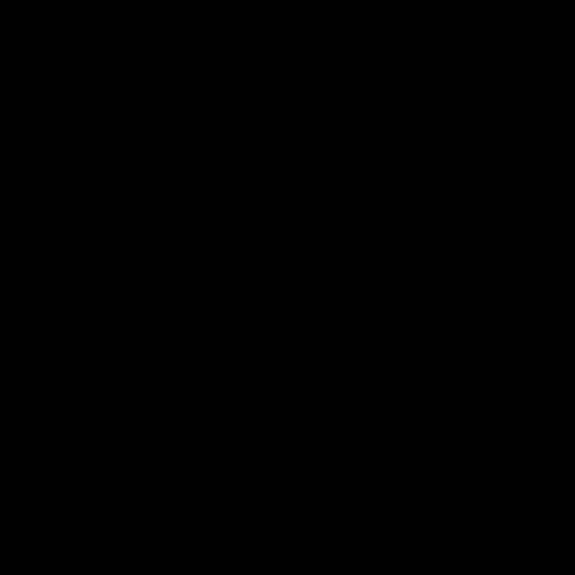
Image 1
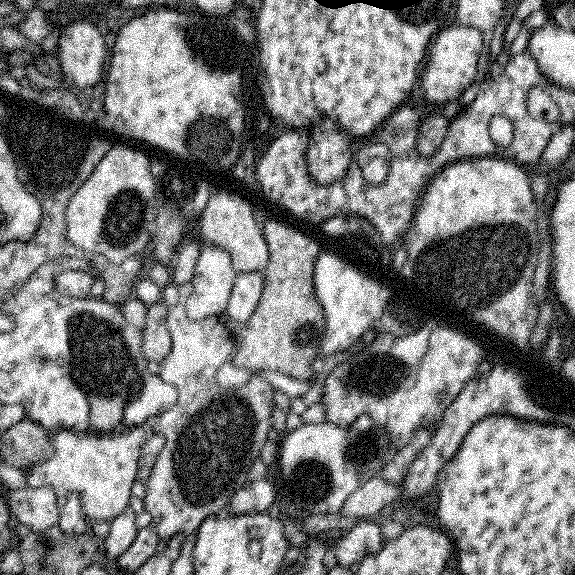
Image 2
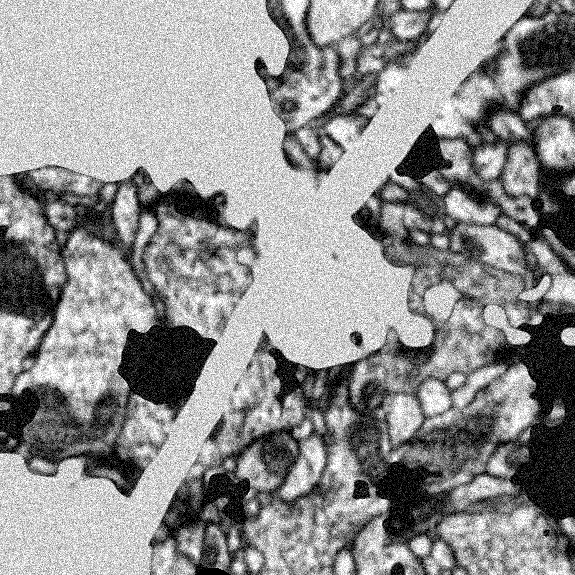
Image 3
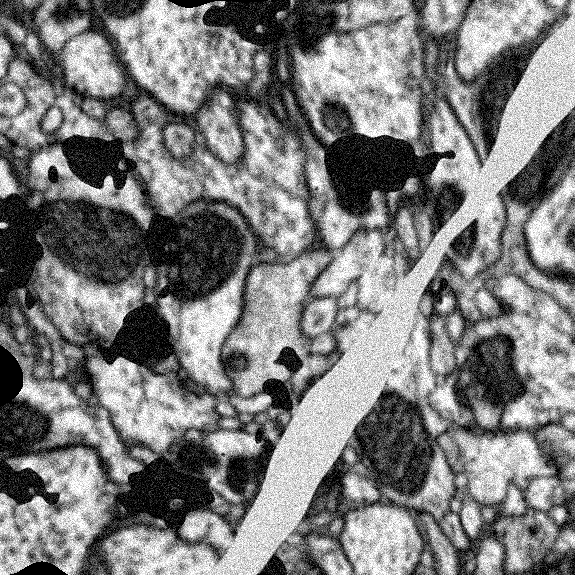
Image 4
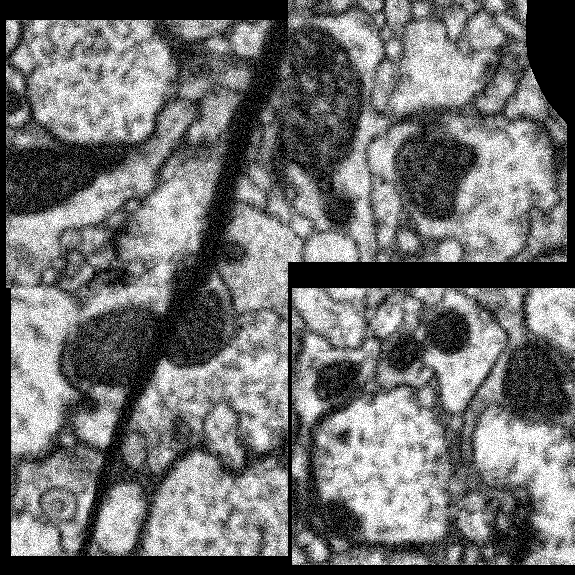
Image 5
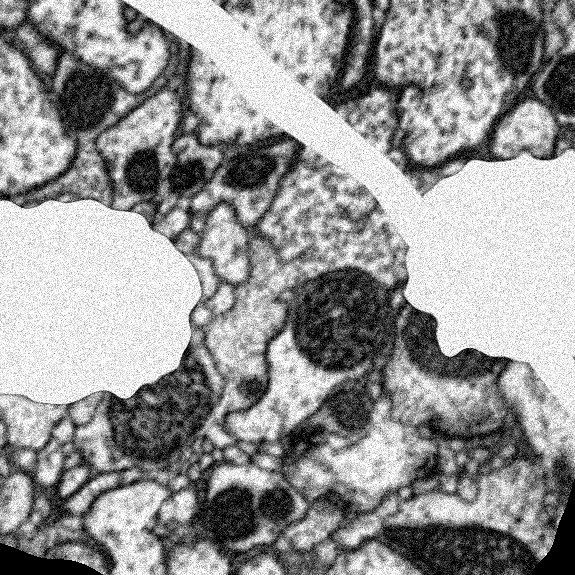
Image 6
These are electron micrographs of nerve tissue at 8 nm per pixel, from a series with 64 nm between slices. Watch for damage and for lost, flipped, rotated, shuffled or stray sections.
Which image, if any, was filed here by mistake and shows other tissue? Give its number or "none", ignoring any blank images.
3

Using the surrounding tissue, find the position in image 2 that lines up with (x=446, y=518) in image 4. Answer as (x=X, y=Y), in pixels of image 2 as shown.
(x=155, y=531)

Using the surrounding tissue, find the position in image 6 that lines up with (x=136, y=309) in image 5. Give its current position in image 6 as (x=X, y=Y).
(x=429, y=374)

